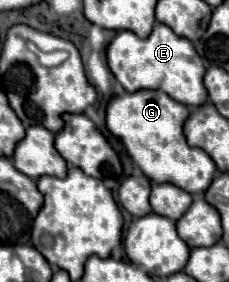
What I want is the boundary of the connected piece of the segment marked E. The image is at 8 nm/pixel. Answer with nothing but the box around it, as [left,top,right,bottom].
[107,24,207,108]

